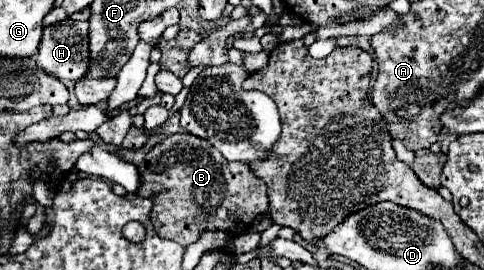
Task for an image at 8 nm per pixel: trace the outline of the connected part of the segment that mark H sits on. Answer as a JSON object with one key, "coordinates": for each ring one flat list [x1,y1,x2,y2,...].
{"coordinates":[[65,19,55,25,43,29,43,39,39,45,39,53,35,57,37,67,45,73,61,79,63,83,77,83,89,73,91,57,89,57,89,21,73,21]]}

